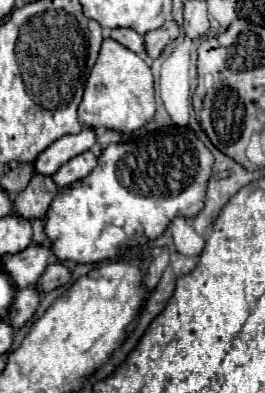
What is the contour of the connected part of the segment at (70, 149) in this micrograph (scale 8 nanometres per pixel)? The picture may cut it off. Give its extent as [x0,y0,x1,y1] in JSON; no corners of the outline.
[35,127,97,175]

